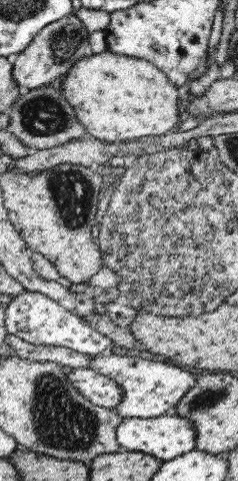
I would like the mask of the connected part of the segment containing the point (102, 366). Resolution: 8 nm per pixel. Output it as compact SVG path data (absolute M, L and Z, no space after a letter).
M135 355L95 356L89 368L107 376L120 386L120 403L113 409L116 414L122 416L122 419L131 417L150 419L172 412L173 407L184 397L184 393L196 379L188 371L183 370L182 366L151 361Z

